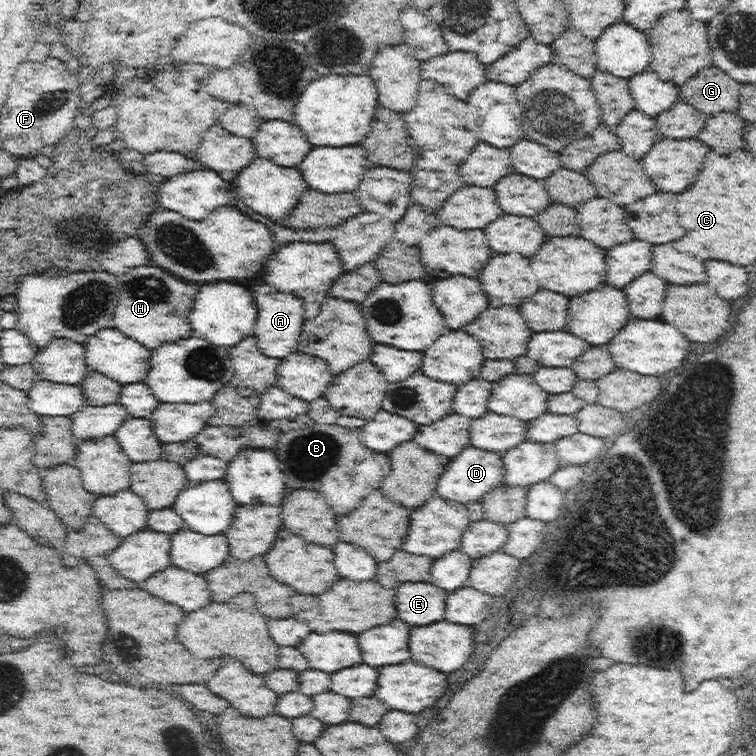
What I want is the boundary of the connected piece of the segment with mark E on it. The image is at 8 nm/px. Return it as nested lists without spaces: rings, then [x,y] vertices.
[[[431,582],[401,584],[398,590],[398,618],[411,627],[432,626],[445,620],[448,592]]]

